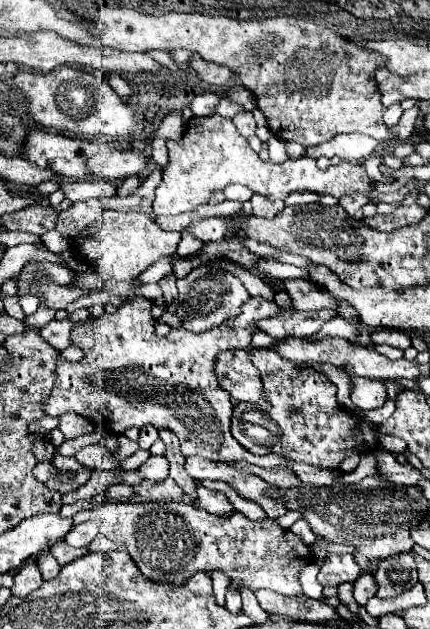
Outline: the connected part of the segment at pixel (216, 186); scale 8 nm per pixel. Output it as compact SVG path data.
M204 116L190 118L186 132L180 140L166 140L170 152L170 164L162 170L162 182L156 188L154 212L158 216L172 216L194 210L198 204L208 202L212 192L222 192L230 184L248 186L252 192L266 196L270 202L286 200L290 192L296 190L314 190L318 194L330 194L340 198L346 192L362 192L372 184L372 178L364 172L360 162L340 162L328 170L318 170L314 158L286 160L274 164L272 160L262 160L250 148L248 140L238 134L234 122L224 116Z

